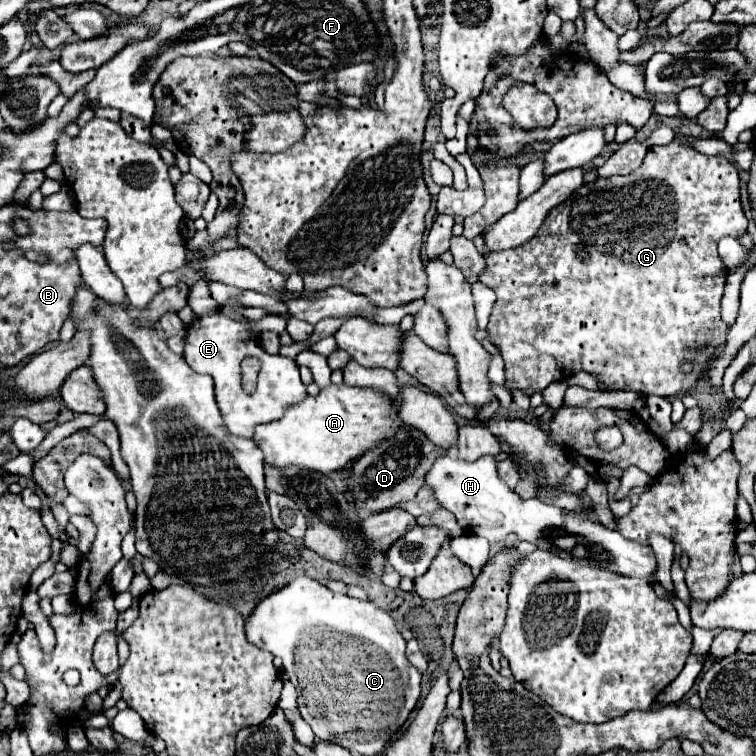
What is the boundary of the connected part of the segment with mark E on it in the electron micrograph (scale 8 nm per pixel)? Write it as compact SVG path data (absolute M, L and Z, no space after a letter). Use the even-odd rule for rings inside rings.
M231 298L231 302L235 306L221 306L217 314L197 318L187 328L185 360L197 374L209 374L213 378L215 398L227 430L241 438L253 438L255 426L281 418L289 406L301 402L307 396L307 390L299 378L299 368L295 360L267 354L259 344L257 332L253 332L243 318L229 318L229 316L241 316L243 310L237 298ZM247 356L255 356L261 360L261 372L259 372L255 394L245 394L241 388L239 364Z

